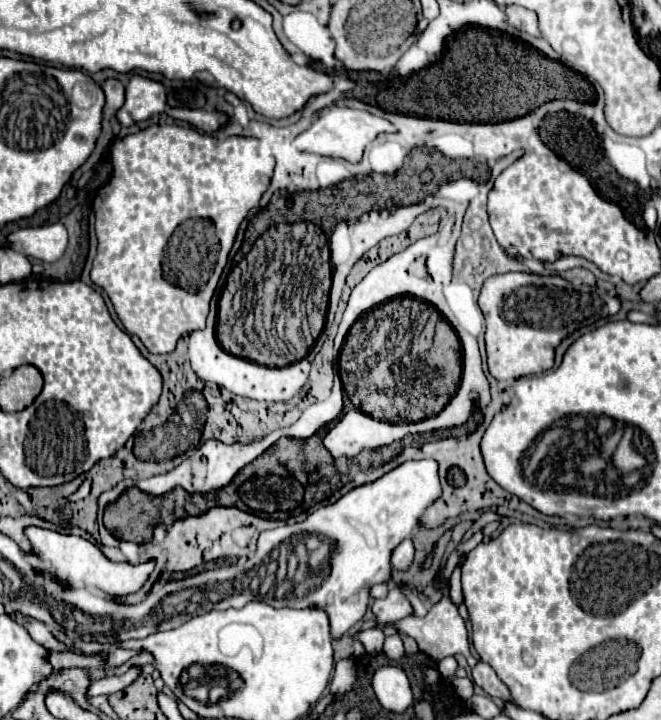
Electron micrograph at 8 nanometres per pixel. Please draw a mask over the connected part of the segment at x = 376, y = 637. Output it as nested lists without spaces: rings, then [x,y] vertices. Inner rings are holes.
[[[366,629],[366,631],[360,631],[358,635],[354,641],[360,641],[364,645],[366,653],[380,653],[382,651],[382,643],[384,643],[382,629]]]

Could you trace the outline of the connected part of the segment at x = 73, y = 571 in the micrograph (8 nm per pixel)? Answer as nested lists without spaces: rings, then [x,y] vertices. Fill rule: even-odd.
[[[34,525],[26,527],[24,533],[26,533],[28,541],[32,543],[32,549],[40,561],[40,567],[36,569],[36,573],[44,573],[46,567],[50,567],[48,573],[58,577],[58,581],[66,581],[66,585],[74,583],[76,577],[82,583],[88,583],[94,579],[94,587],[106,589],[112,595],[130,595],[130,593],[136,593],[146,583],[146,579],[150,577],[150,573],[154,569],[154,559],[148,559],[138,565],[132,565],[126,561],[114,563],[94,543],[90,543],[88,539],[84,539],[80,535],[60,533],[54,529],[42,529],[42,527],[34,527]]]

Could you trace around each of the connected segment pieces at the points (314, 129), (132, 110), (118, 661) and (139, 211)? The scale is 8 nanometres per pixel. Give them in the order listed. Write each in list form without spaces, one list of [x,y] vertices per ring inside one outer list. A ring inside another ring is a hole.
[[[332,107],[332,109],[326,109],[324,115],[326,115],[326,123],[316,121],[308,131],[302,133],[302,145],[296,145],[300,151],[324,155],[324,157],[342,157],[350,163],[358,163],[362,159],[362,151],[370,139],[374,139],[382,131],[394,131],[394,127],[388,121],[384,121],[368,111]]]
[[[132,75],[128,85],[126,85],[126,101],[120,107],[116,119],[120,121],[120,125],[132,125],[134,121],[144,121],[154,113],[162,113],[166,107],[166,89],[160,81],[142,77],[142,75]]]
[[[114,649],[110,651],[110,657],[108,657],[108,663],[110,665],[122,665],[124,661],[128,661],[130,657],[136,657],[140,655],[142,651],[132,651],[132,649]]]
[[[150,125],[134,135],[116,137],[108,149],[112,157],[112,177],[96,191],[92,201],[98,253],[90,279],[106,291],[120,323],[130,335],[138,335],[144,347],[154,355],[170,353],[182,335],[204,327],[208,305],[226,265],[230,245],[242,219],[258,205],[262,193],[268,189],[274,157],[262,139],[236,135],[218,139],[194,127],[180,125]]]

